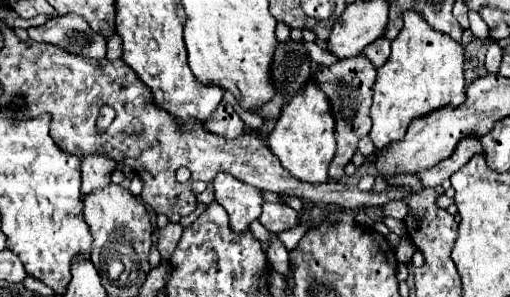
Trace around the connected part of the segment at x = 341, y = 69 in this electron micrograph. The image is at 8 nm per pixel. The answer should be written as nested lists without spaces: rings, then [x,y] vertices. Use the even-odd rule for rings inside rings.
[[[362,55],[354,57],[354,59],[338,61],[332,67],[324,67],[320,71],[320,75],[316,75],[316,81],[318,81],[320,89],[328,95],[328,99],[332,103],[334,117],[336,117],[336,143],[338,143],[338,149],[336,149],[336,155],[334,155],[334,159],[330,163],[330,169],[328,169],[328,175],[332,179],[342,179],[344,177],[344,167],[352,159],[360,137],[366,135],[372,127],[370,105],[372,105],[374,79],[376,79],[376,67]]]

